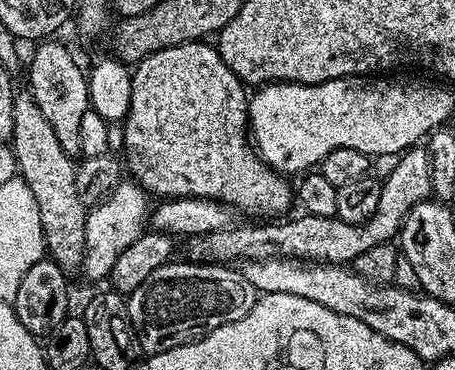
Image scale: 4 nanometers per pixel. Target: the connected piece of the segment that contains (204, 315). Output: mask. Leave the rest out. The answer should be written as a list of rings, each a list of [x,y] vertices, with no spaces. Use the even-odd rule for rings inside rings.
[[[170,262],[159,266],[159,270],[155,270],[155,274],[147,277],[147,282],[143,282],[143,286],[128,293],[127,303],[131,322],[133,329],[137,331],[142,353],[162,352],[163,350],[171,350],[175,346],[190,344],[193,340],[202,340],[211,330],[215,330],[232,320],[243,319],[257,301],[259,293],[256,286],[245,280],[244,271],[237,269],[236,272],[236,267],[216,262],[177,263]]]

